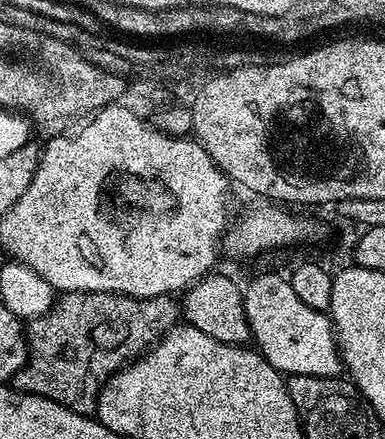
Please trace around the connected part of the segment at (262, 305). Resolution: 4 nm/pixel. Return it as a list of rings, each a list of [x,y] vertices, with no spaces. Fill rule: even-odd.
[[[264,272],[249,282],[248,288],[243,289],[244,309],[250,322],[252,340],[260,355],[270,362],[270,366],[277,368],[288,376],[330,376],[339,377],[342,372],[340,346],[336,340],[336,329],[332,326],[332,317],[328,312],[319,312],[306,306],[300,301],[298,294],[294,294],[291,279],[279,276],[276,272]]]

